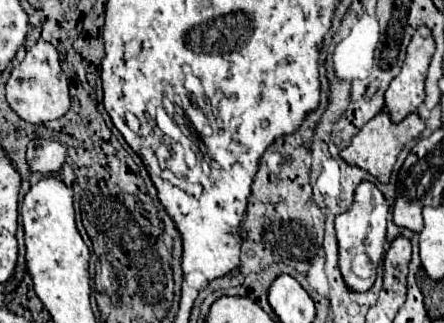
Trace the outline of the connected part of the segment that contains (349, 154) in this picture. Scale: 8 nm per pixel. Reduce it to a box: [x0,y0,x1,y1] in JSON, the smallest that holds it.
[341,111,425,183]

